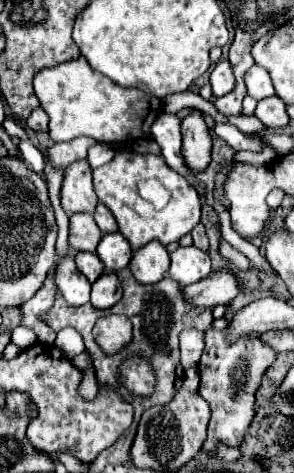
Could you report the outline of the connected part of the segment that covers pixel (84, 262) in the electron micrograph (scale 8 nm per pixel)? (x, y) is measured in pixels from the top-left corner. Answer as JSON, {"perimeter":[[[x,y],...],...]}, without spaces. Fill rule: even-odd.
{"perimeter":[[[78,252],[74,256],[78,270],[88,278],[88,282],[96,282],[104,274],[104,262],[92,252]]]}

